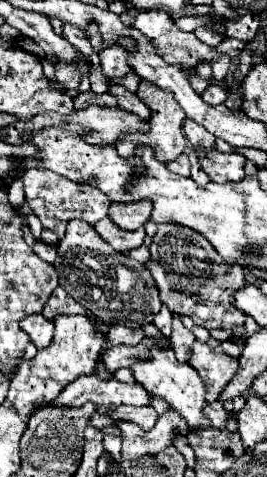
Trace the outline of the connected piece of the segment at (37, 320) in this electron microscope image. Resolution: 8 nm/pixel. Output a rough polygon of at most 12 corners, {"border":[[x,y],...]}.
{"border":[[44,315],[22,319],[22,331],[44,349],[54,335],[54,323]]}

